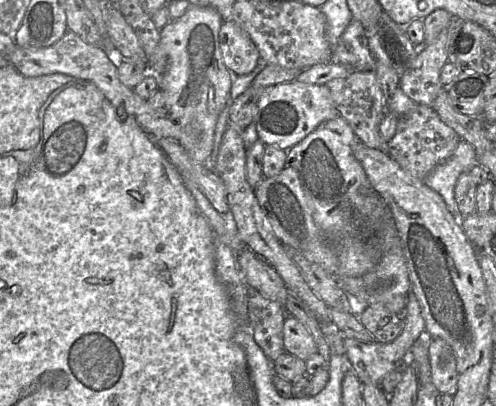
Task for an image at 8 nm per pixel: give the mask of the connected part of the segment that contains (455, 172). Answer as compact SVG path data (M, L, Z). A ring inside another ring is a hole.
M460 138L453 155L437 165L424 179L425 184L439 193L450 213L460 221L460 212L455 200L455 186L459 176L478 164L475 148Z

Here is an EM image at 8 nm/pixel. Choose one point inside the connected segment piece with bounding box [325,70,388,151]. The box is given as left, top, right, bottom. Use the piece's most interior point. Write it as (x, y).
(359, 99)

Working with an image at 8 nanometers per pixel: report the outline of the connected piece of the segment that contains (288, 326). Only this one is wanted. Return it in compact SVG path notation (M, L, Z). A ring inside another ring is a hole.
M287 315L283 326L285 351L303 360L317 353L313 336L297 318Z

